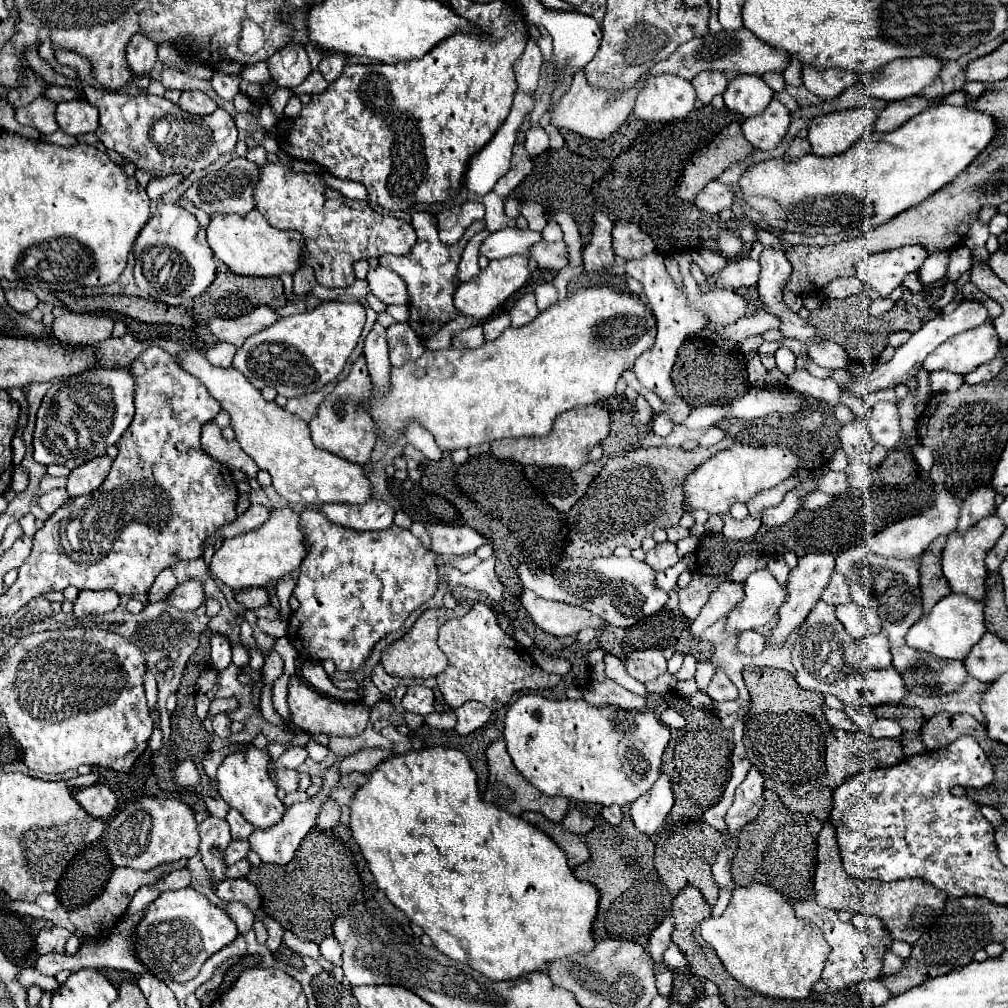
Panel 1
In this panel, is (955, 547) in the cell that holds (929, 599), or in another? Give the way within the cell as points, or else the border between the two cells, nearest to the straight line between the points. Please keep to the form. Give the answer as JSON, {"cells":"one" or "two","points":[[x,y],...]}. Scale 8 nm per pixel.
{"cells":"two","points":[[947,535],[946,543],[942,552],[941,563],[944,576],[946,577],[948,584],[950,585],[951,593]]}

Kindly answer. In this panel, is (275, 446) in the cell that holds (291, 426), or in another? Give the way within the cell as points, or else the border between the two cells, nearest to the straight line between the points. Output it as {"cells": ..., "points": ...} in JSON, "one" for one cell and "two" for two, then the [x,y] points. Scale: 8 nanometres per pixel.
{"cells":"one","points":[[281,435]]}

